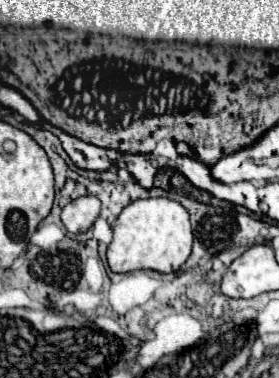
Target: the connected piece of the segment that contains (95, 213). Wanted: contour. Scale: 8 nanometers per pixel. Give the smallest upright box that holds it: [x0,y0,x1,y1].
[62,196,100,232]

